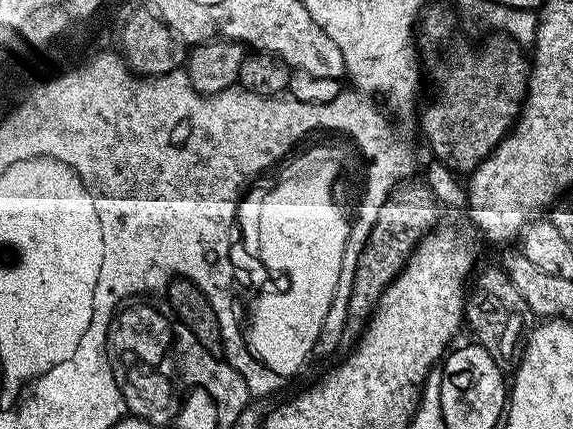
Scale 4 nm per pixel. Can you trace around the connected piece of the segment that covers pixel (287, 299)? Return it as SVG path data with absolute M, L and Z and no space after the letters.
M327 168L322 171L319 182L311 182L307 172L291 174L284 180L266 187L266 194L273 202L267 202L255 220L255 234L259 237L257 255L268 271L280 270L287 274L285 288L279 288L276 294L263 294L255 302L251 310L251 327L245 330L247 346L253 357L269 368L280 379L287 380L307 362L307 357L315 354L317 336L321 336L321 328L325 324L325 316L329 316L329 304L333 304L337 292L337 280L341 276L341 264L345 256L345 248L352 241L353 235L347 227L348 215L344 207L335 201L330 190L333 188L333 172Z

